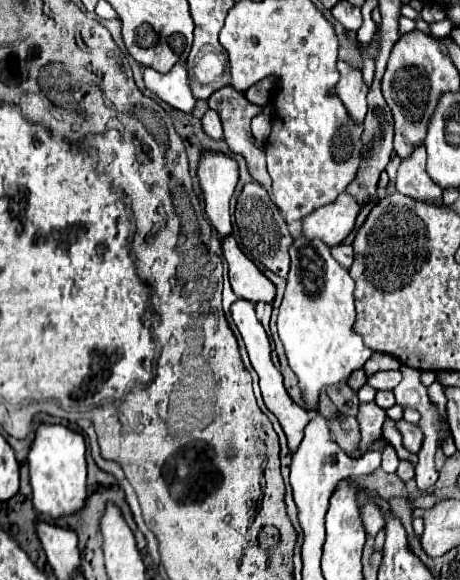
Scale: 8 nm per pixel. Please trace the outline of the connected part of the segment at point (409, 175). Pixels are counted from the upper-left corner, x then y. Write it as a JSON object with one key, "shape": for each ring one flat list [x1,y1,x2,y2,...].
{"shape":[[418,146,408,158,402,160,396,174,396,190,424,202,434,202,442,198,442,188,426,172,424,146]]}

